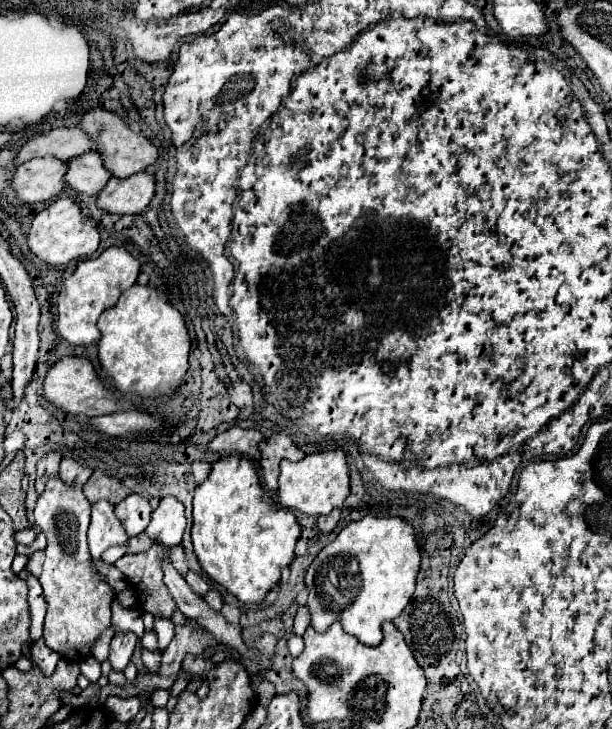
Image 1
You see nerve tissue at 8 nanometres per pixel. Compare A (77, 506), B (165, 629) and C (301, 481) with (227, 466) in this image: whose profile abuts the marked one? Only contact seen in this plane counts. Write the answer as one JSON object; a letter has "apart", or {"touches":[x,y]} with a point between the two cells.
{"A":"apart","B":"apart","C":{"touches":[281,505]}}

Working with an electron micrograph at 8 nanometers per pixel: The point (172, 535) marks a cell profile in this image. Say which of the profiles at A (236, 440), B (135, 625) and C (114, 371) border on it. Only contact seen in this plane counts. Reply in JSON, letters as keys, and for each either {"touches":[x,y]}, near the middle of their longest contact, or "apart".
{"A":"apart","B":"apart","C":"apart"}

